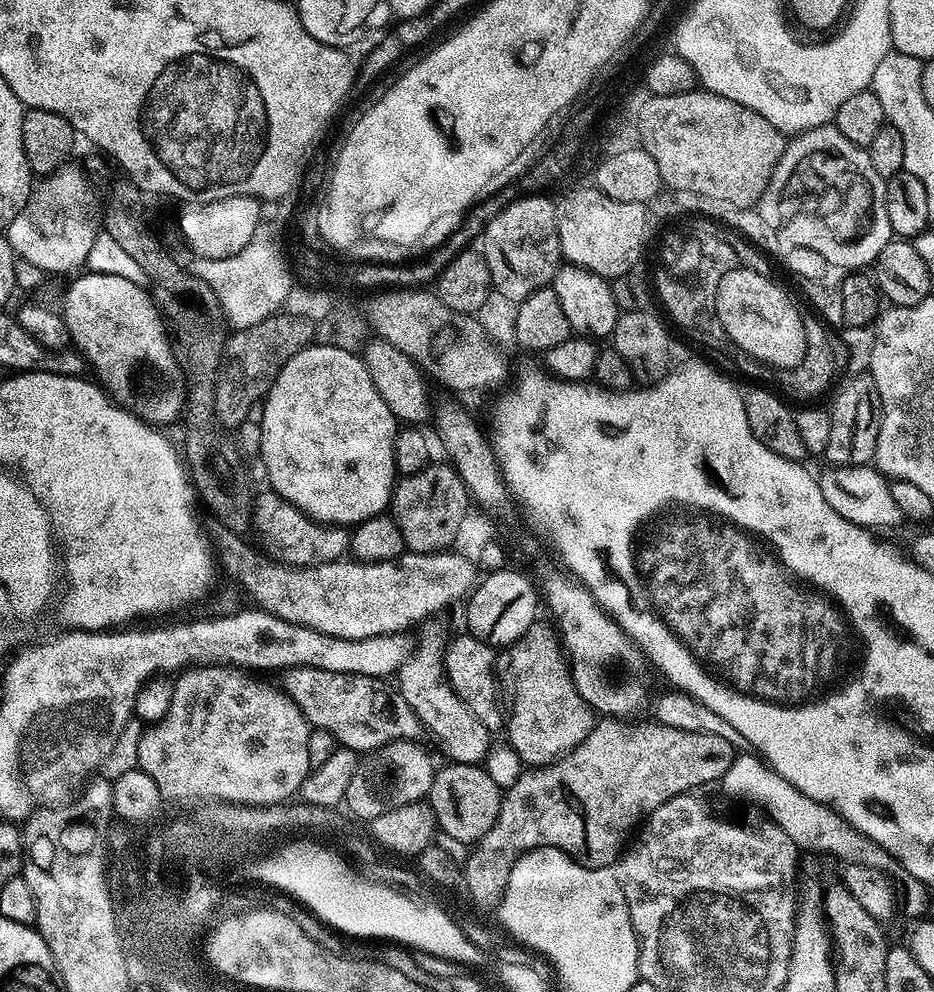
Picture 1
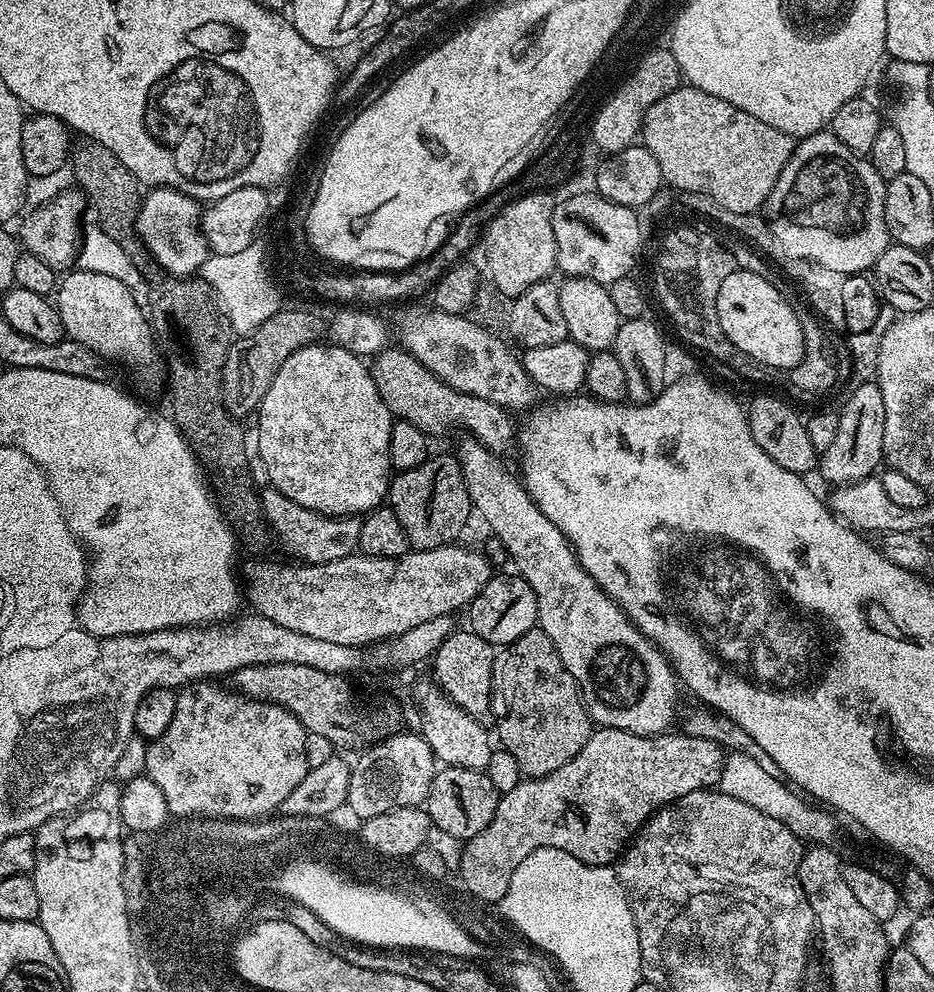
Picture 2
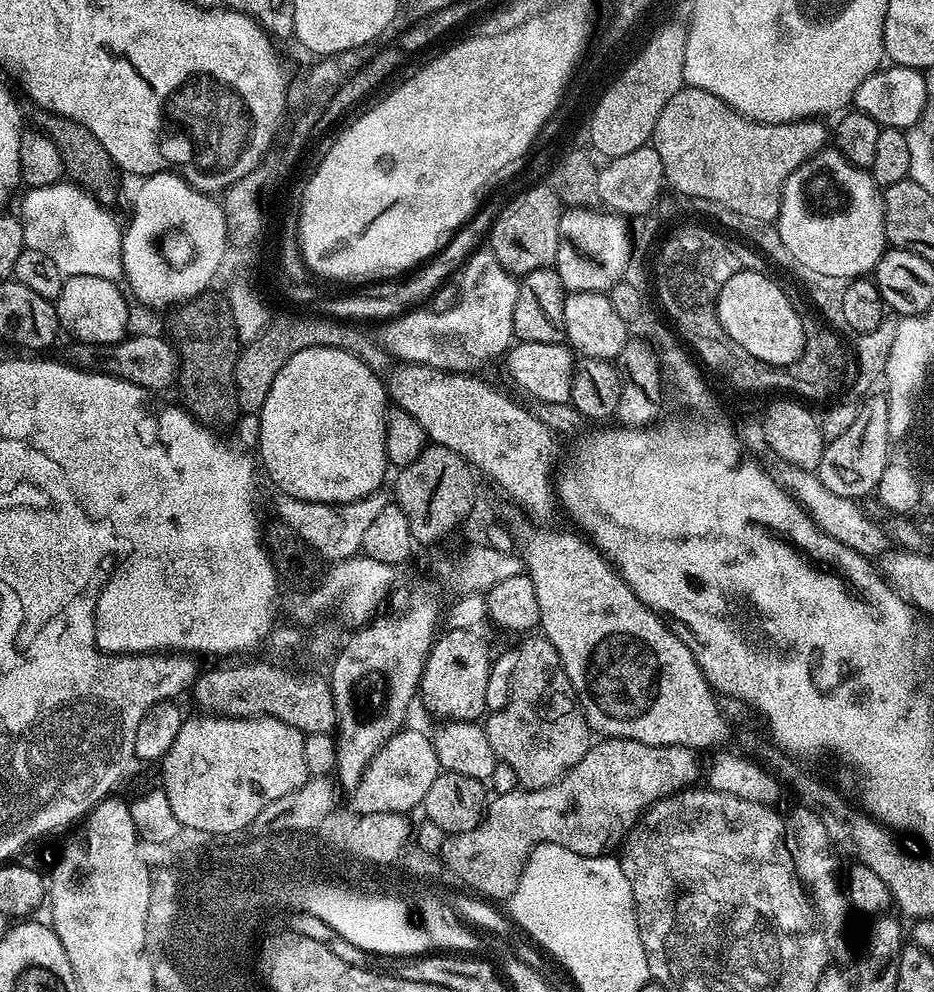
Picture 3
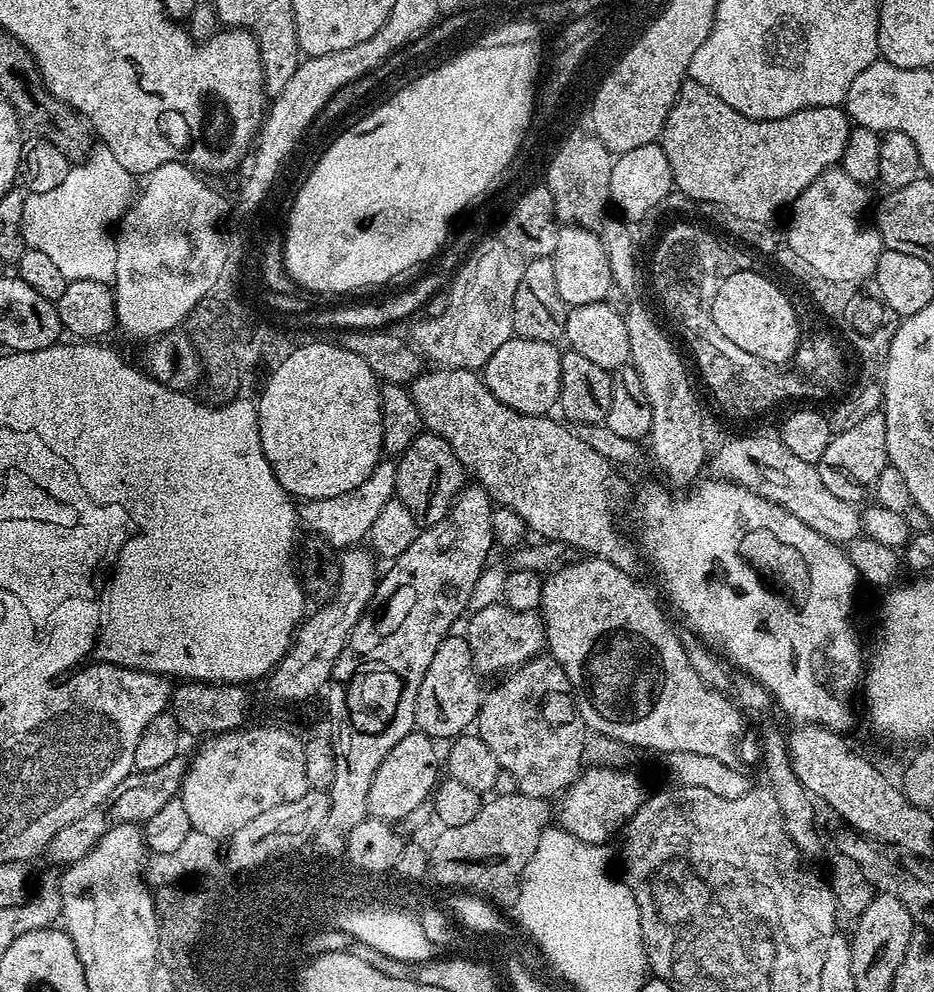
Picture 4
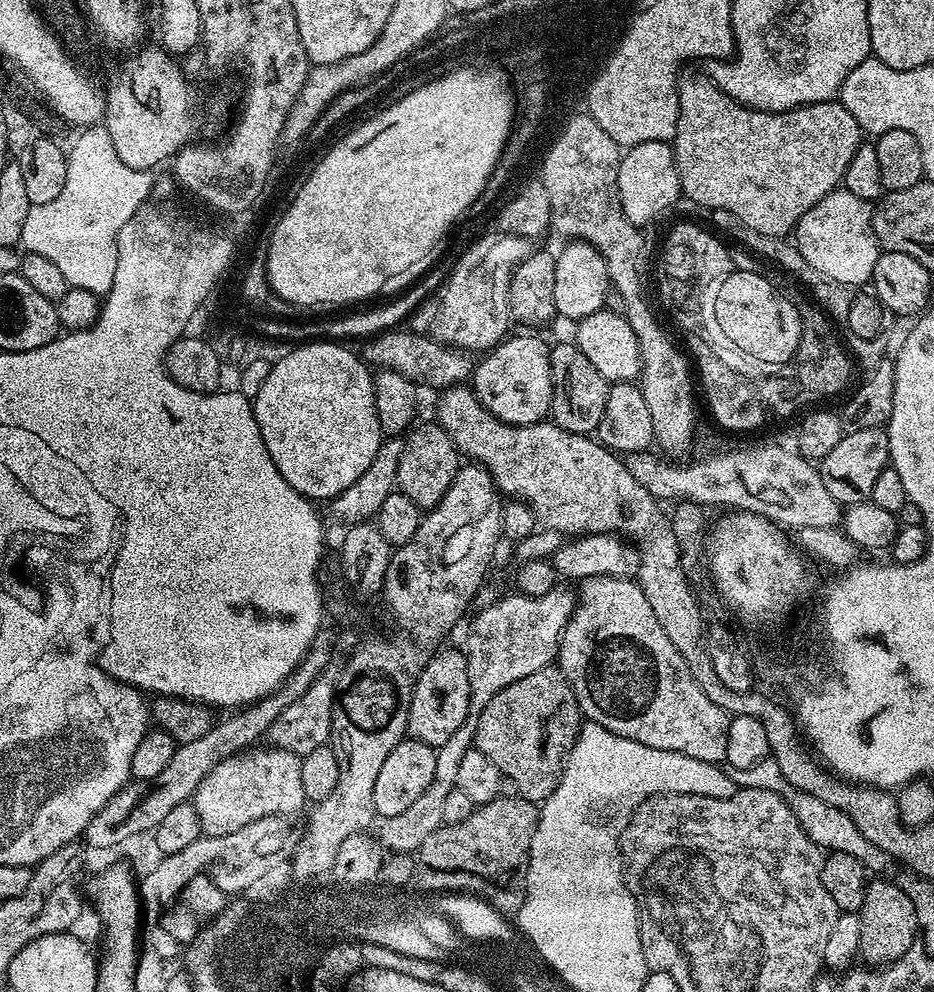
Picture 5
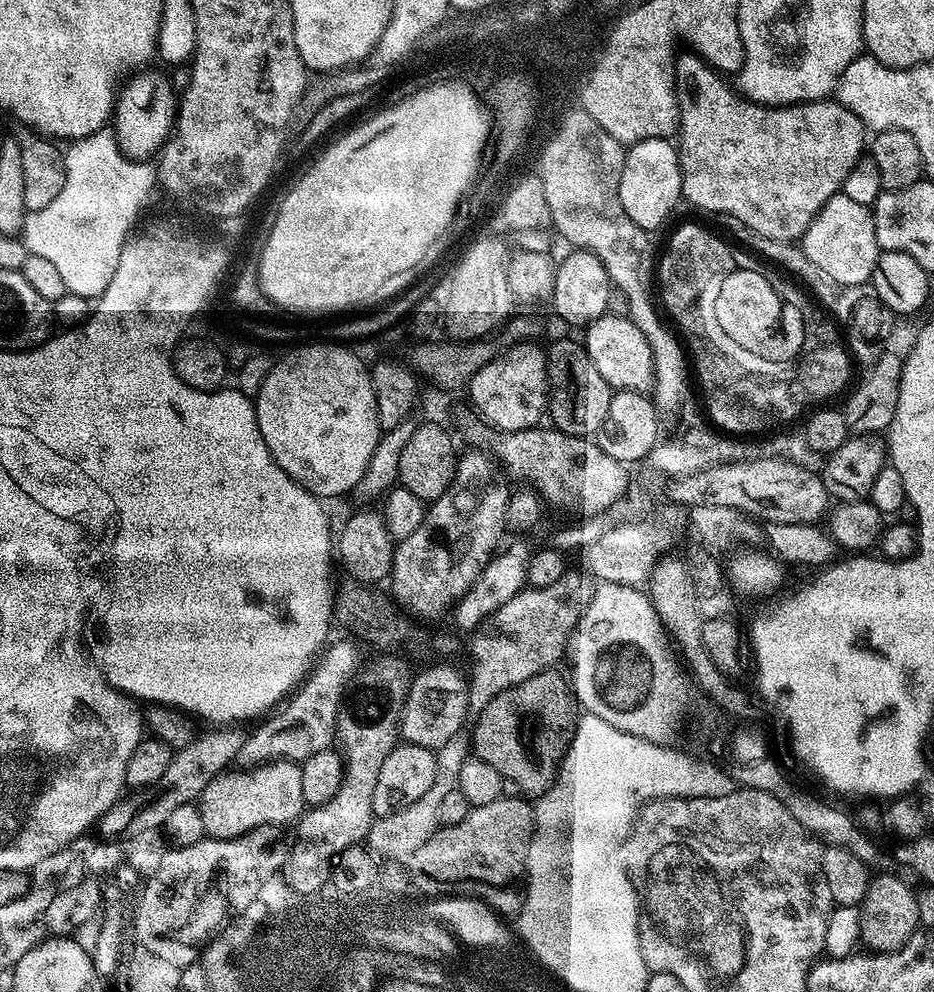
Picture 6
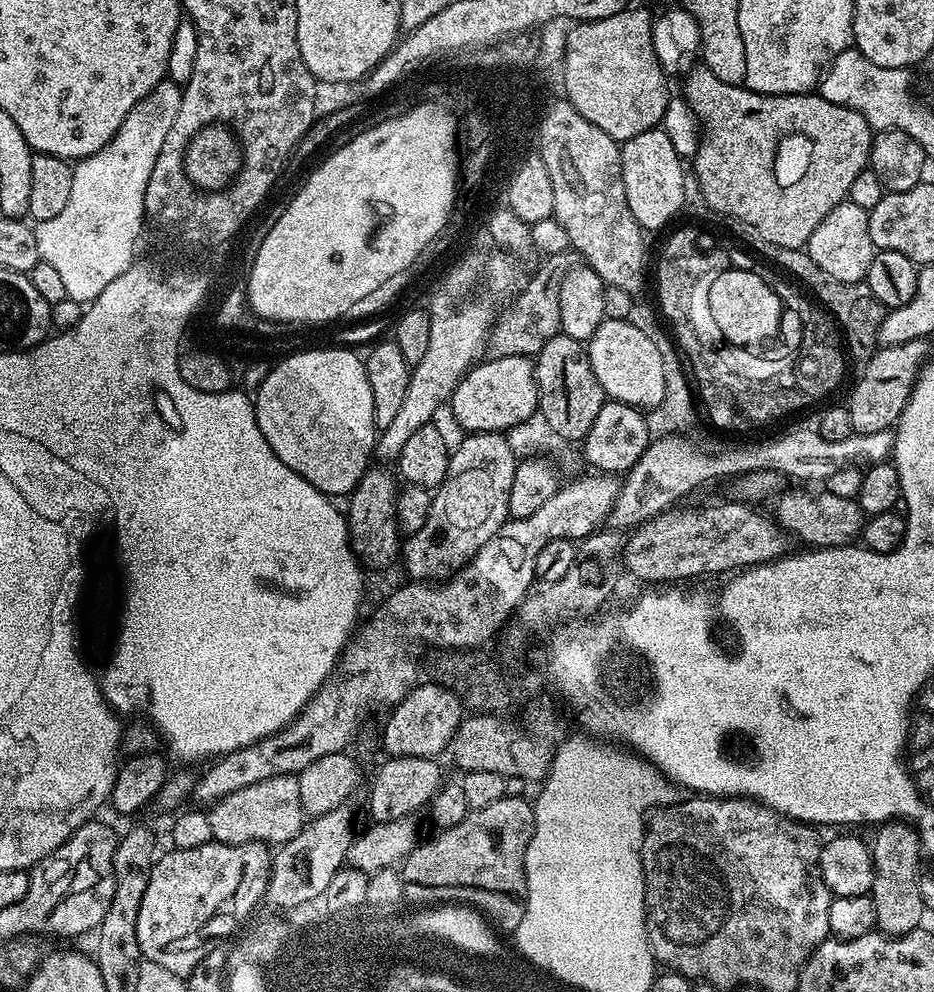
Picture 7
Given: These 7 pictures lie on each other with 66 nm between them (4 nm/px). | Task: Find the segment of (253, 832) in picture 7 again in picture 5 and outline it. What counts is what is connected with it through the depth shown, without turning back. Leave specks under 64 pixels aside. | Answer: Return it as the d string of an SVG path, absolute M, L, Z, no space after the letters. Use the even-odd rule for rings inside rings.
M253 746L247 750L237 752L235 756L226 757L202 779L195 795L190 802L196 808L201 833L205 836L234 834L239 827L246 826L255 819L266 818L267 815L291 817L306 804L302 794L302 766L300 757L290 750L275 746Z

